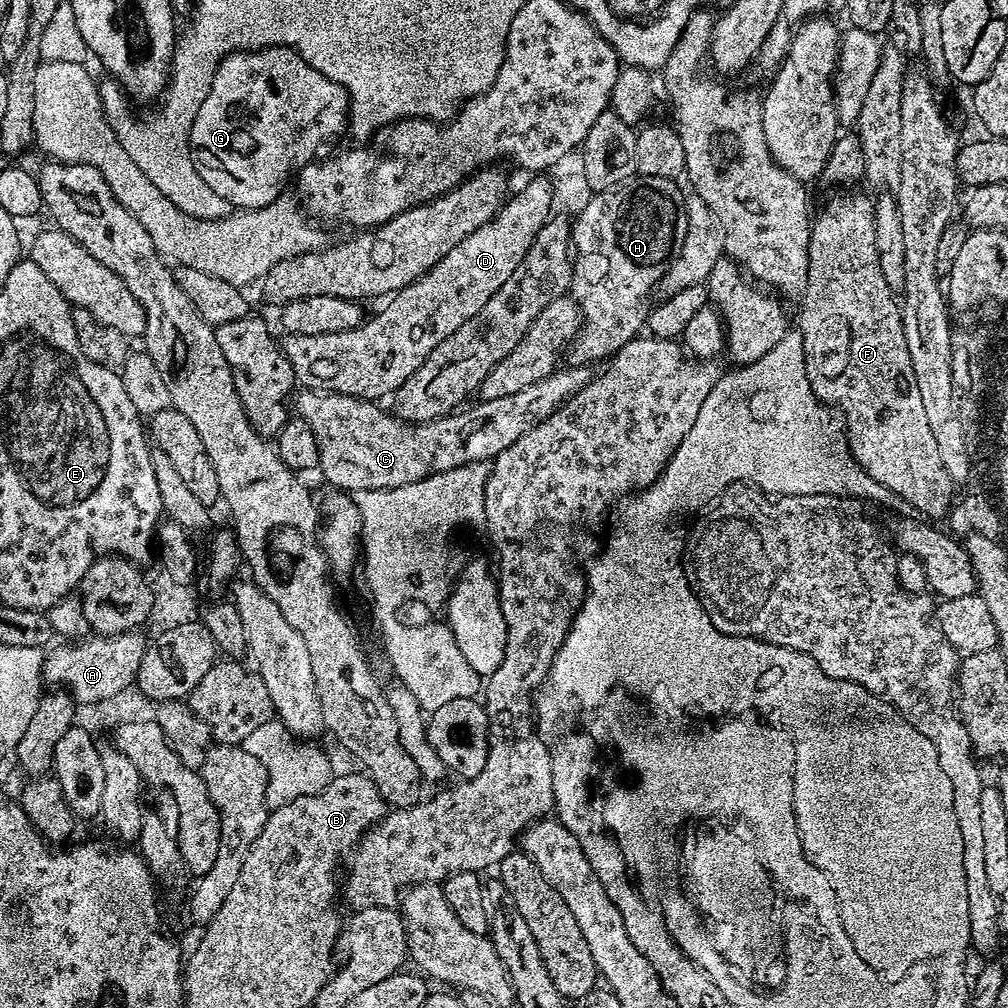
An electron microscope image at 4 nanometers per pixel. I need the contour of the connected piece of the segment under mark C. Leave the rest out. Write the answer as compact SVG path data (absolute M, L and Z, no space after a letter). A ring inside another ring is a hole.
M571 365L565 369L555 369L546 378L518 392L477 401L470 408L463 407L426 423L398 419L387 409L382 410L375 401L317 389L300 391L294 410L314 431L319 452L317 467L328 486L350 494L375 493L409 485L434 473L465 467L470 460L495 459L527 430L562 406L592 377L587 365Z

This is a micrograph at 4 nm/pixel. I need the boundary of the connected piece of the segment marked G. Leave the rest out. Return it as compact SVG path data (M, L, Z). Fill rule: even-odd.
M275 46L272 48L258 48L255 50L245 50L242 52L229 52L227 56L221 60L216 68L216 73L212 79L210 90L206 94L206 98L202 102L202 106L198 106L198 114L194 118L194 122L190 126L190 138L188 139L188 151L192 157L192 165L198 170L198 174L205 183L209 193L213 192L220 200L225 200L231 207L236 210L251 210L253 208L266 207L281 199L280 191L284 188L284 183L293 175L294 169L299 170L305 164L311 164L317 159L320 147L327 140L332 140L339 134L343 128L347 129L348 123L348 92L338 82L334 82L326 74L319 72L314 66L307 64L300 54L292 48L283 46Z

